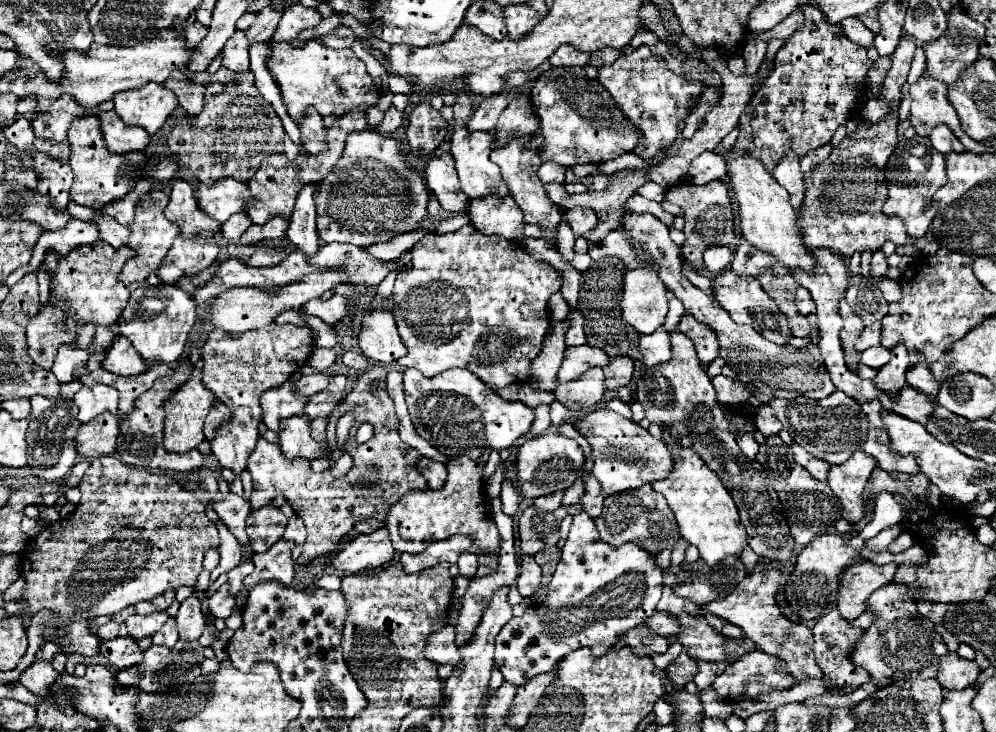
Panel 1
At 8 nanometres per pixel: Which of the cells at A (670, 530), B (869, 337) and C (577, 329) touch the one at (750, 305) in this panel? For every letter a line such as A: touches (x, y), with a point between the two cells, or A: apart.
A: apart
B: apart
C: apart

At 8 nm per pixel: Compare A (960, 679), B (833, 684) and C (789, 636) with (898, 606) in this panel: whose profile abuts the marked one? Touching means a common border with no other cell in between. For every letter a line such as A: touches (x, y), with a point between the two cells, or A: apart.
A: touches (939, 661)
B: touches (853, 662)
C: apart

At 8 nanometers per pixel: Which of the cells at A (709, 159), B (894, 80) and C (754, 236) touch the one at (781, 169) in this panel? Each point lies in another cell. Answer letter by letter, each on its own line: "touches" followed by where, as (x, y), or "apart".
A: apart
B: touches (804, 191)
C: touches (785, 189)

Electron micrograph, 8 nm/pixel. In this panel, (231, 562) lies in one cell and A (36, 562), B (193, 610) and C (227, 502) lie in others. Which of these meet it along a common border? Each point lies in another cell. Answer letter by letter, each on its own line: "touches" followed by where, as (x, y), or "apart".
A: touches (218, 535)
B: apart
C: touches (235, 537)

